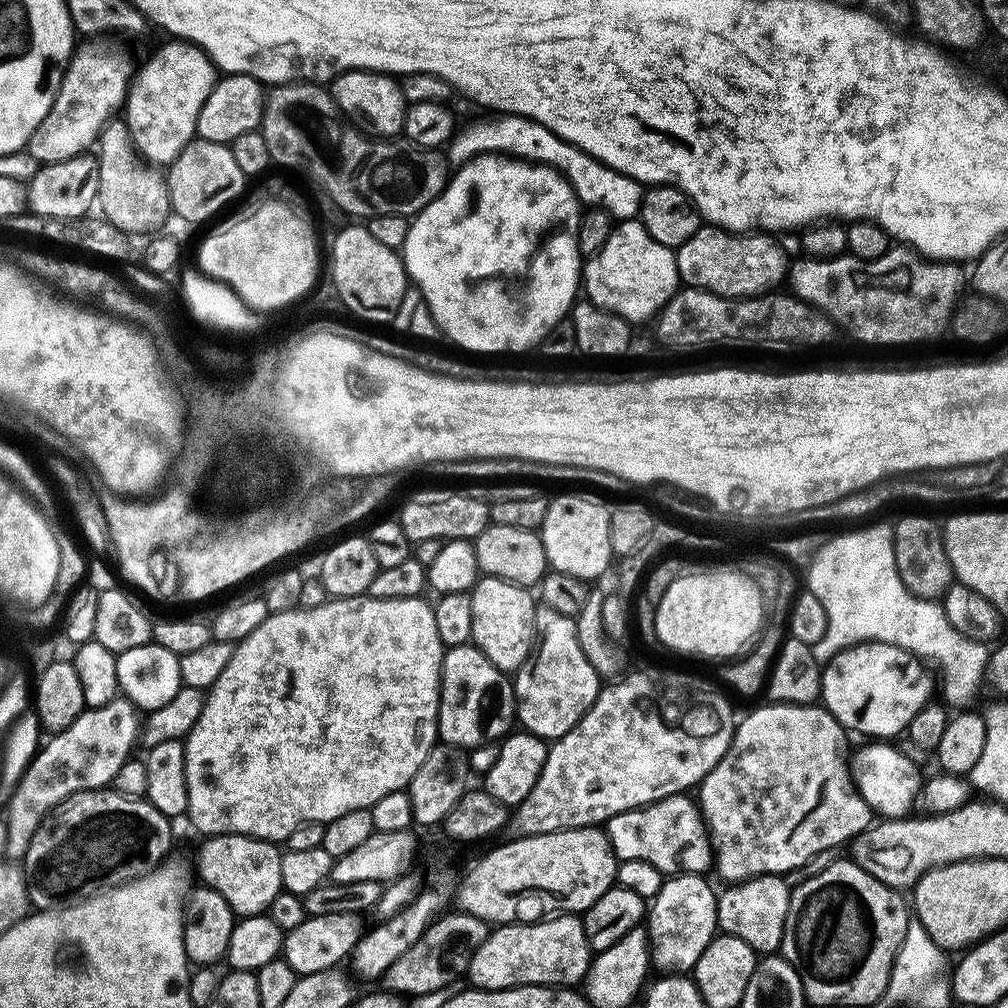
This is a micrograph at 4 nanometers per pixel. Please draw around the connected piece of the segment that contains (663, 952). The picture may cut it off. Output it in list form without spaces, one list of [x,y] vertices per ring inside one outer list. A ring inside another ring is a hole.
[[[676,874],[665,879],[660,893],[646,912],[650,960],[664,974],[688,974],[702,958],[702,950],[717,935],[717,889],[712,889],[700,874]]]

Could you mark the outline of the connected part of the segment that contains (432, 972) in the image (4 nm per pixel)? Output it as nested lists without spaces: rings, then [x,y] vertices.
[[[456,910],[453,916],[433,919],[423,934],[394,961],[394,966],[386,970],[382,977],[382,988],[385,992],[424,996],[427,992],[436,992],[443,984],[451,982],[455,976],[463,977],[470,966],[470,958],[482,946],[490,931],[484,921]]]

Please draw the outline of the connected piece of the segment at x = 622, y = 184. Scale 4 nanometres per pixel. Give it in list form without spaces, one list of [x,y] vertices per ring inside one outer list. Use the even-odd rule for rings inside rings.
[[[492,114],[489,117],[489,120],[474,121],[465,132],[464,129],[457,131],[446,148],[449,165],[459,166],[473,160],[475,156],[485,154],[503,154],[513,158],[530,160],[534,164],[547,164],[549,168],[554,168],[557,172],[563,172],[568,177],[568,181],[575,189],[581,205],[592,210],[607,212],[616,222],[634,220],[639,217],[640,207],[644,201],[646,191],[645,185],[641,184],[639,180],[630,178],[621,172],[616,172],[613,168],[607,168],[600,160],[595,160],[590,154],[586,154],[581,148],[577,148],[575,144],[567,144],[562,137],[551,132],[545,124],[539,124],[525,116],[513,116],[511,114]]]

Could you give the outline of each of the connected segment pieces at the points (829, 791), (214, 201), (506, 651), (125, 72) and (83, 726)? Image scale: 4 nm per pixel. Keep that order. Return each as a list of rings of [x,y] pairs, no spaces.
[[[764,702],[761,708],[756,708],[748,717],[741,719],[736,726],[736,733],[732,736],[730,746],[726,754],[710,769],[708,775],[698,785],[698,803],[704,813],[704,819],[710,827],[710,839],[715,845],[714,868],[720,871],[724,882],[739,882],[750,880],[753,876],[767,876],[769,874],[789,874],[795,868],[800,868],[811,856],[824,852],[827,848],[836,848],[839,844],[847,845],[856,839],[861,832],[872,827],[874,813],[872,807],[864,800],[857,782],[854,779],[850,760],[844,757],[844,743],[847,742],[849,733],[843,724],[833,718],[832,713],[823,706],[803,706],[800,704],[778,704],[775,702]]]
[[[196,138],[172,161],[166,181],[171,211],[192,224],[200,224],[222,211],[243,190],[246,177],[238,170],[229,145]]]
[[[481,575],[471,589],[470,595],[474,606],[472,640],[475,647],[484,653],[485,658],[505,674],[512,674],[515,668],[523,669],[533,655],[534,645],[538,640],[538,604],[537,601],[532,601],[532,594],[527,588],[519,588],[518,585],[506,582],[502,578],[485,575]]]
[[[84,42],[75,49],[68,68],[60,83],[58,94],[42,122],[34,130],[26,145],[26,152],[41,165],[62,162],[66,158],[87,153],[88,148],[99,141],[101,132],[116,112],[125,107],[130,91],[130,81],[134,67],[124,52],[111,48],[108,44]]]
[[[117,698],[101,708],[88,708],[81,712],[78,719],[66,731],[53,735],[49,739],[52,741],[46,746],[44,744],[36,752],[6,800],[8,802],[8,813],[6,813],[8,825],[6,826],[6,850],[3,855],[9,861],[23,861],[26,850],[30,846],[30,838],[34,838],[45,816],[63,800],[70,798],[75,792],[85,792],[88,788],[106,788],[111,785],[114,774],[118,774],[118,769],[133,755],[132,743],[135,740],[137,743],[138,740],[138,716],[136,720],[136,715],[138,715],[137,709],[127,698]]]

